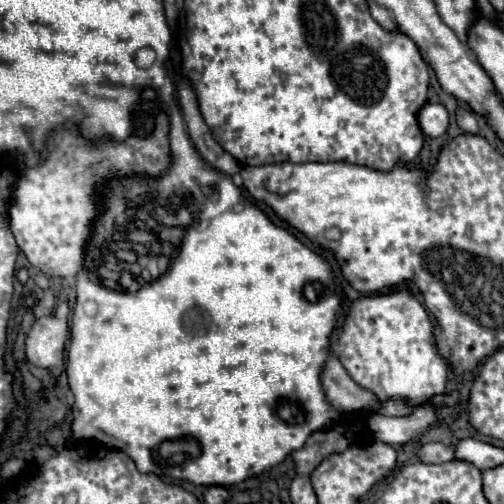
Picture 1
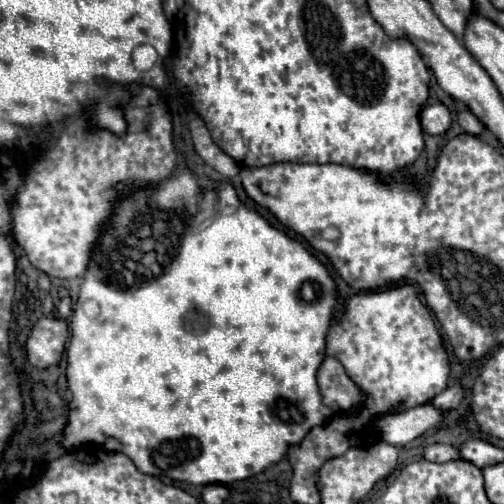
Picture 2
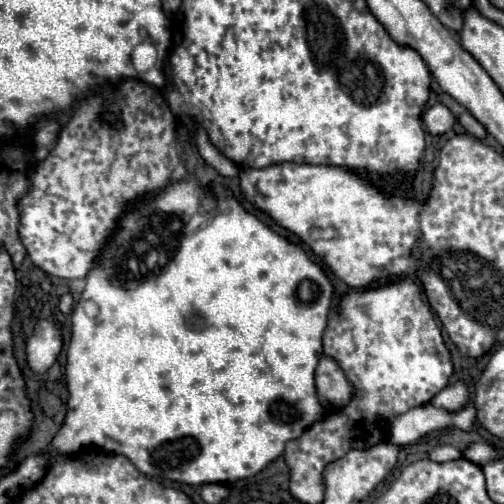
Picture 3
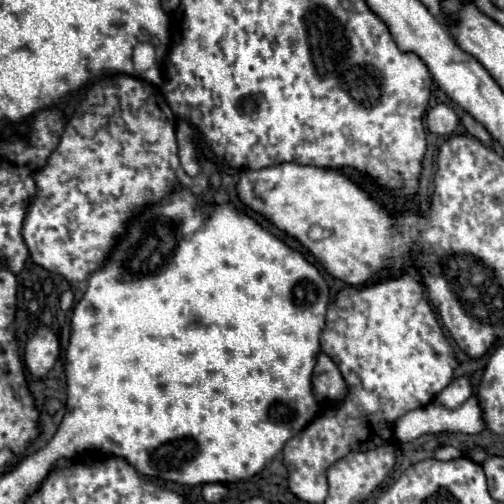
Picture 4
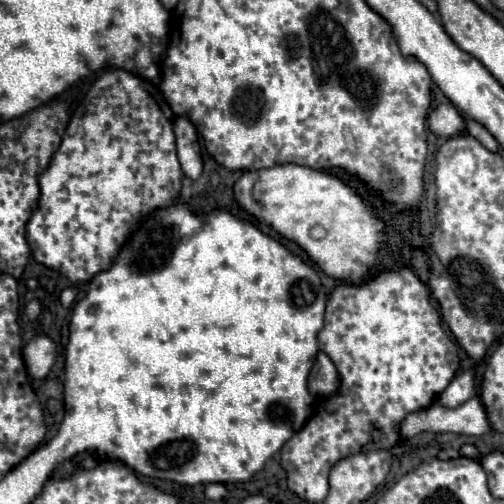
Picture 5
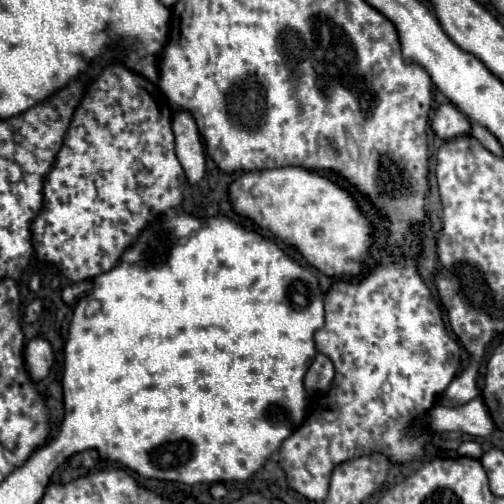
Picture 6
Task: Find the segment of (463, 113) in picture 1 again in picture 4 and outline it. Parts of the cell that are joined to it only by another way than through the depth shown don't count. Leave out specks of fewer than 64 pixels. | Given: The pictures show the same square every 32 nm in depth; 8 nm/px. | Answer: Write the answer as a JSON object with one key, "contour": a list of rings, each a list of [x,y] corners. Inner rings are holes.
{"contour":[[[464,114],[462,116],[462,124],[464,124],[464,128],[466,128],[466,132],[470,134],[470,136],[474,136],[474,138],[478,138],[482,144],[486,144],[486,146],[492,146],[492,136],[486,132],[486,128],[480,124],[480,122],[476,122],[472,116],[468,116],[468,114]]]}

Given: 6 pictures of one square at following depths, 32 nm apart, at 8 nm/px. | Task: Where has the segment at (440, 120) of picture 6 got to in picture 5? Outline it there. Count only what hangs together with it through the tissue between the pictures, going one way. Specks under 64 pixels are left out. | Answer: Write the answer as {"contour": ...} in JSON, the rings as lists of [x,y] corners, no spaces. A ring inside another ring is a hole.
{"contour":[[[440,104],[430,116],[428,126],[436,136],[452,138],[464,132],[464,116],[452,104]]]}

